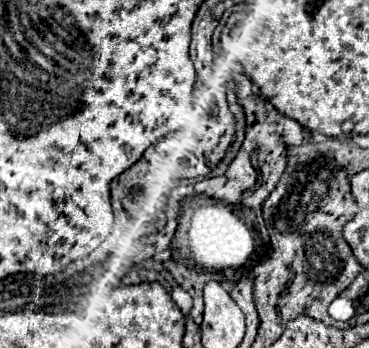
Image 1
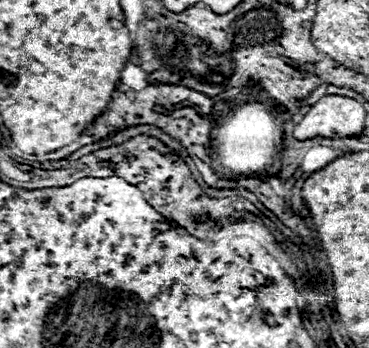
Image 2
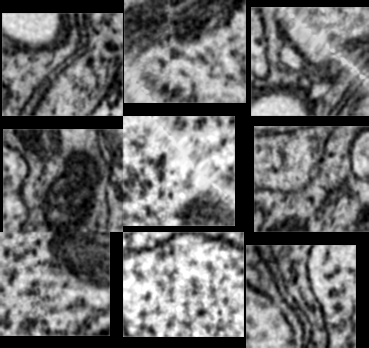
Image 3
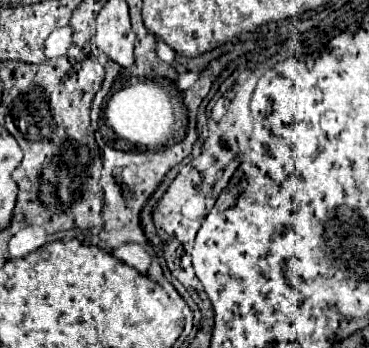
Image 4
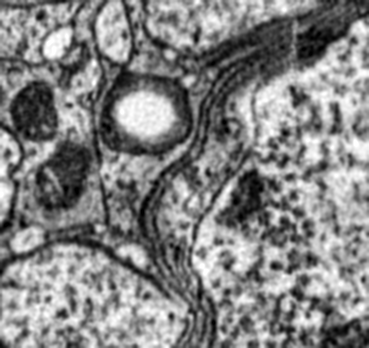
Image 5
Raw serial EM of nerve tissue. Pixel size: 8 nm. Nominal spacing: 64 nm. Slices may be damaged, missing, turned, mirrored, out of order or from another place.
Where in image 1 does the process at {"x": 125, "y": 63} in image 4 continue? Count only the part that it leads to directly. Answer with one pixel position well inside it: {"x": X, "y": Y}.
{"x": 222, "y": 327}

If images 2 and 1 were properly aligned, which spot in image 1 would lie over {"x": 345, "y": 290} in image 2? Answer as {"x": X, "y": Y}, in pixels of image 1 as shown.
{"x": 40, "y": 320}

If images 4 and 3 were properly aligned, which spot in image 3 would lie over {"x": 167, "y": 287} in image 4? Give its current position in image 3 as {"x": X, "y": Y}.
{"x": 281, "y": 303}

